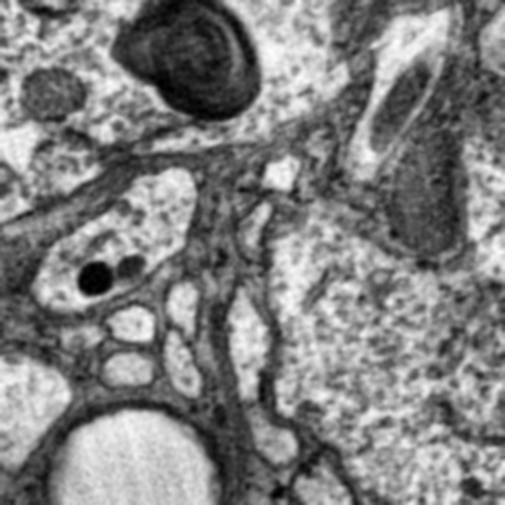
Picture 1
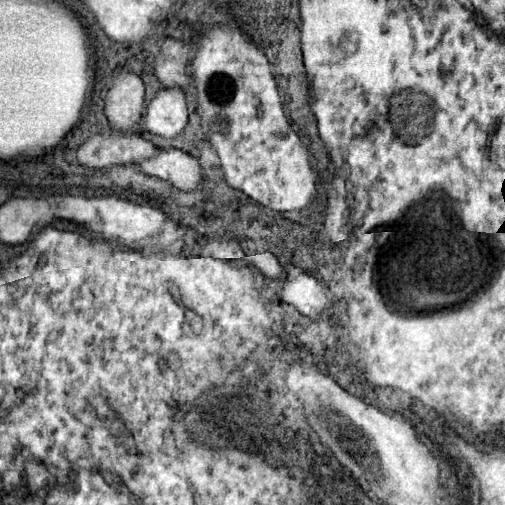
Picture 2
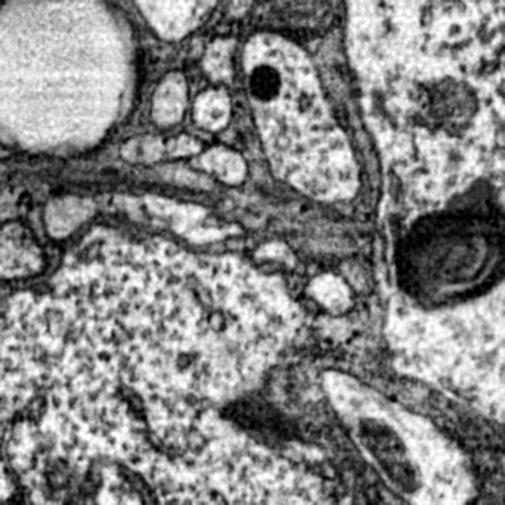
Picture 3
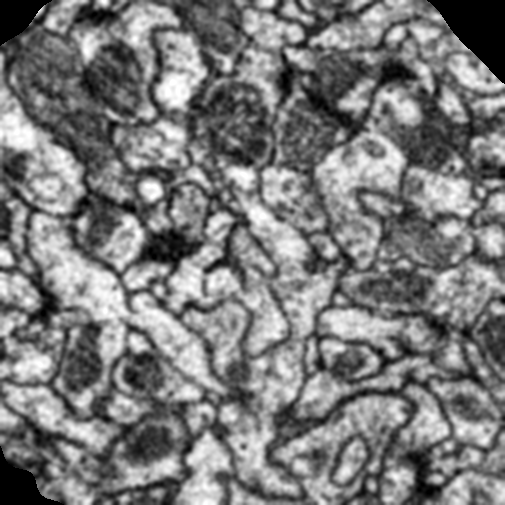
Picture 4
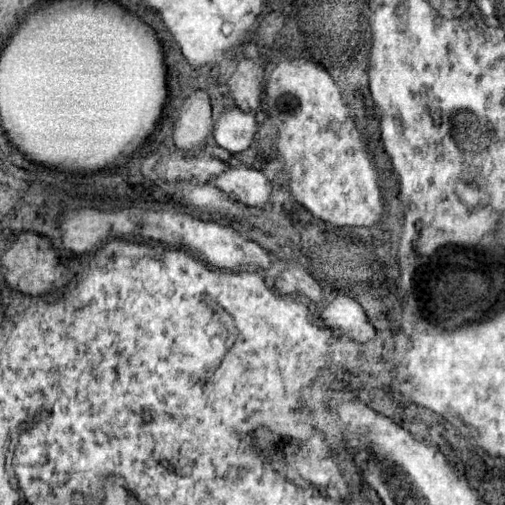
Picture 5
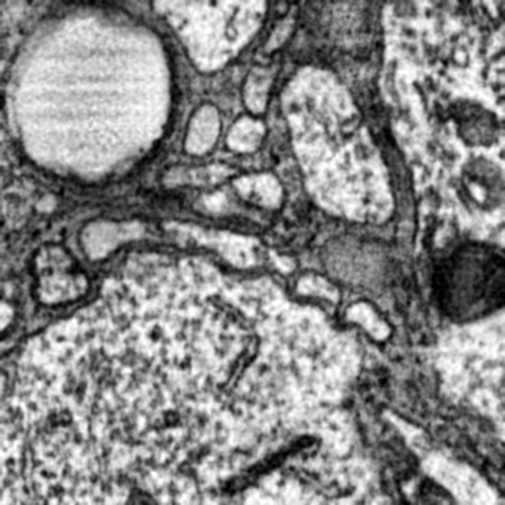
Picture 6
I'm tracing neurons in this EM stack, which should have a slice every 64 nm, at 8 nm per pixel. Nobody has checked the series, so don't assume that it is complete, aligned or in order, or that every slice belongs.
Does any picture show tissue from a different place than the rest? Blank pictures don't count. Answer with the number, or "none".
4

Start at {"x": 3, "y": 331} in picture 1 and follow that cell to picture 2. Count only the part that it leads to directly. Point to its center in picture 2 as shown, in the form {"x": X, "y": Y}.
{"x": 198, "y": 2}

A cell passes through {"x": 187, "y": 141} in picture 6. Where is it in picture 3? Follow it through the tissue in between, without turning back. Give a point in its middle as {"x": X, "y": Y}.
{"x": 170, "y": 102}

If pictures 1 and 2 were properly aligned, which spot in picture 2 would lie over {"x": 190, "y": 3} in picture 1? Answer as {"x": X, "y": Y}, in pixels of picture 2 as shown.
{"x": 492, "y": 270}

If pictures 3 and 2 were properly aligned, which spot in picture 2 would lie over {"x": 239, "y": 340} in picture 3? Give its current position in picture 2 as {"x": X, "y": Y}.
{"x": 220, "y": 344}

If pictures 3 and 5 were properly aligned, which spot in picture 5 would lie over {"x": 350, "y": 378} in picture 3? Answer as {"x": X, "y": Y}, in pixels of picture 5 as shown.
{"x": 359, "y": 403}

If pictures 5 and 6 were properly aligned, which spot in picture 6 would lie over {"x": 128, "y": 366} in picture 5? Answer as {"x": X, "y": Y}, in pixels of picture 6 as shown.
{"x": 145, "y": 372}

